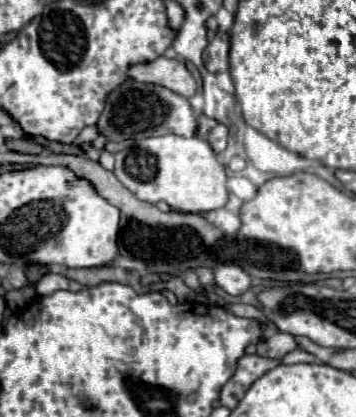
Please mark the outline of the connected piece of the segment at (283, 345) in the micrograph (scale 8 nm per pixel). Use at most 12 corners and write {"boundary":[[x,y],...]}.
{"boundary":[[273,333],[263,341],[265,355],[281,359],[297,349],[297,341],[287,333]]}

